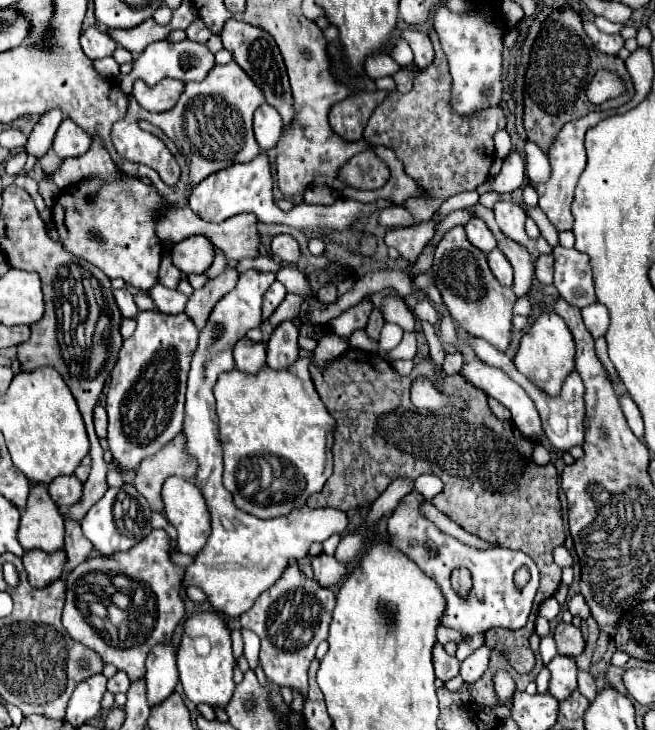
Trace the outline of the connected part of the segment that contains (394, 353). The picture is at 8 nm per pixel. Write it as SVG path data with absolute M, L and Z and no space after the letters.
M405 332L403 334L403 340L401 340L401 344L397 346L397 348L393 348L391 352L387 352L387 358L389 360L399 360L399 358L403 358L403 360L413 360L415 358L415 352L417 352L417 340L415 340L415 332Z

